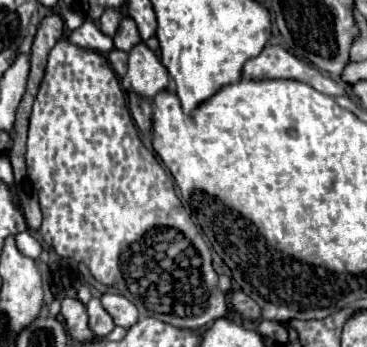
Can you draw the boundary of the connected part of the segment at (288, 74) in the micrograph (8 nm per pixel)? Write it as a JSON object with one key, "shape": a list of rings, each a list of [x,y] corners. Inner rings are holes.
{"shape":[[[267,44],[263,52],[245,62],[243,74],[249,80],[299,80],[329,96],[347,96],[347,88],[333,78],[321,74],[315,66],[295,58],[281,46]]]}

